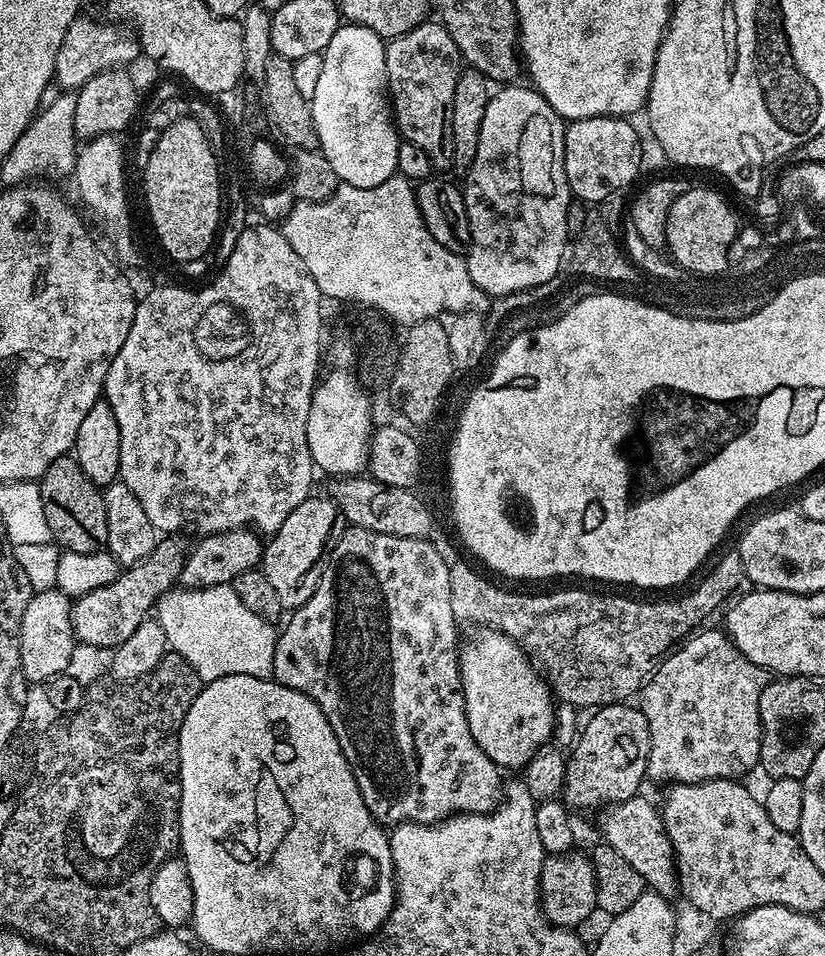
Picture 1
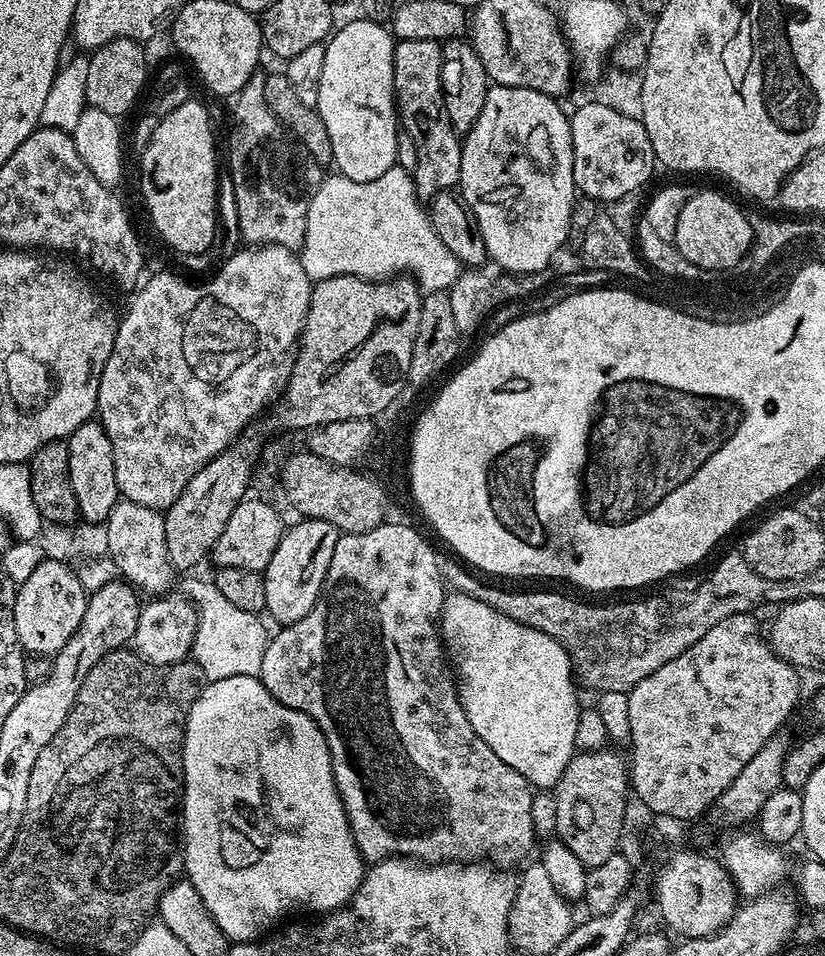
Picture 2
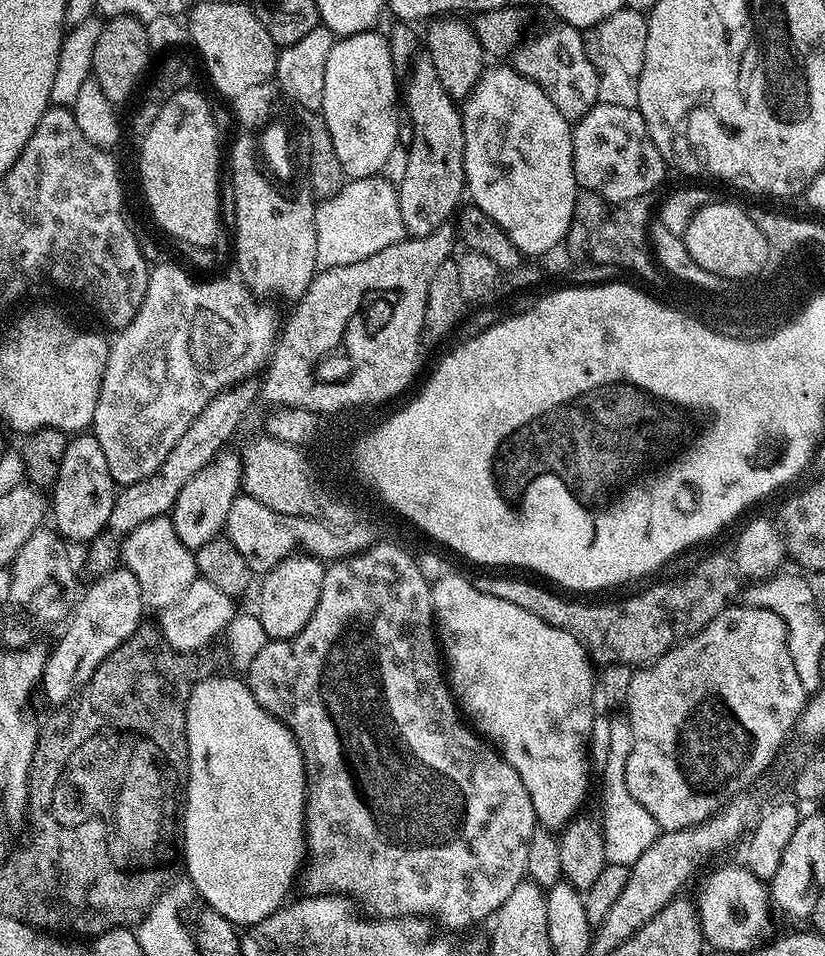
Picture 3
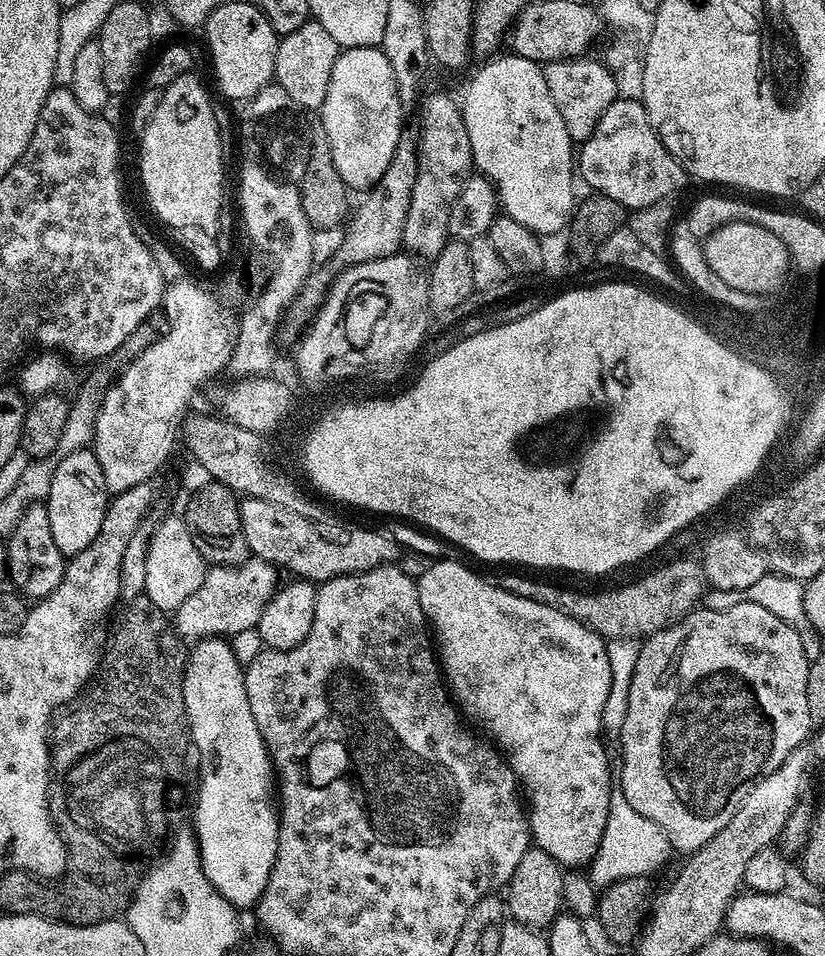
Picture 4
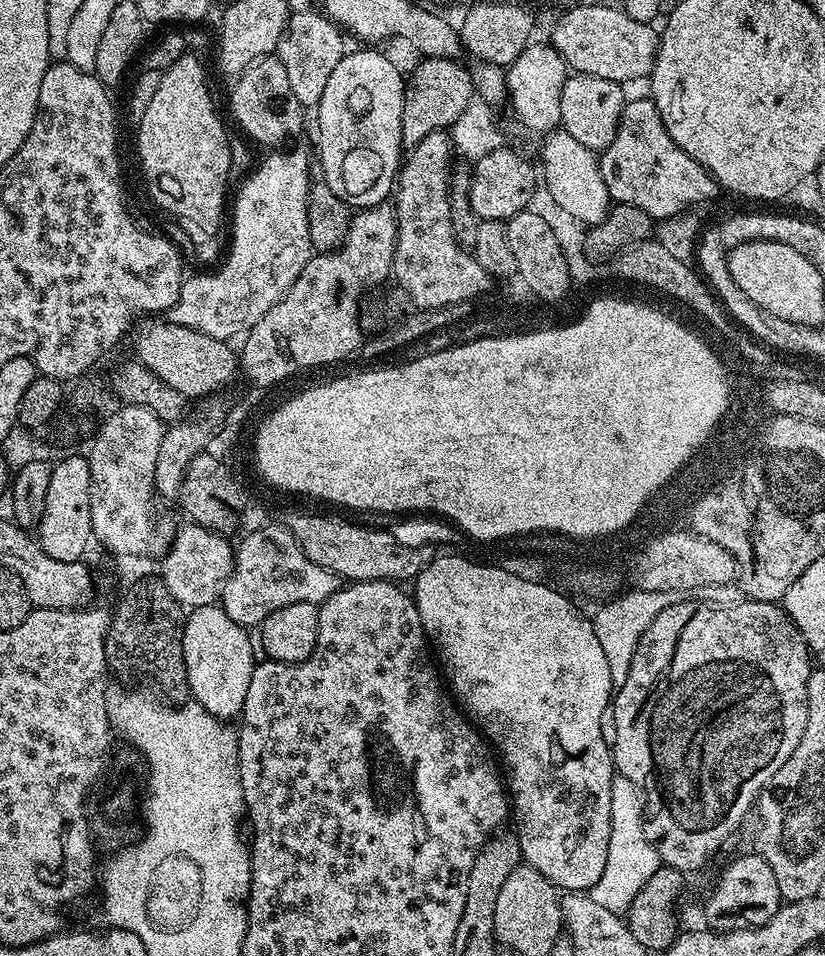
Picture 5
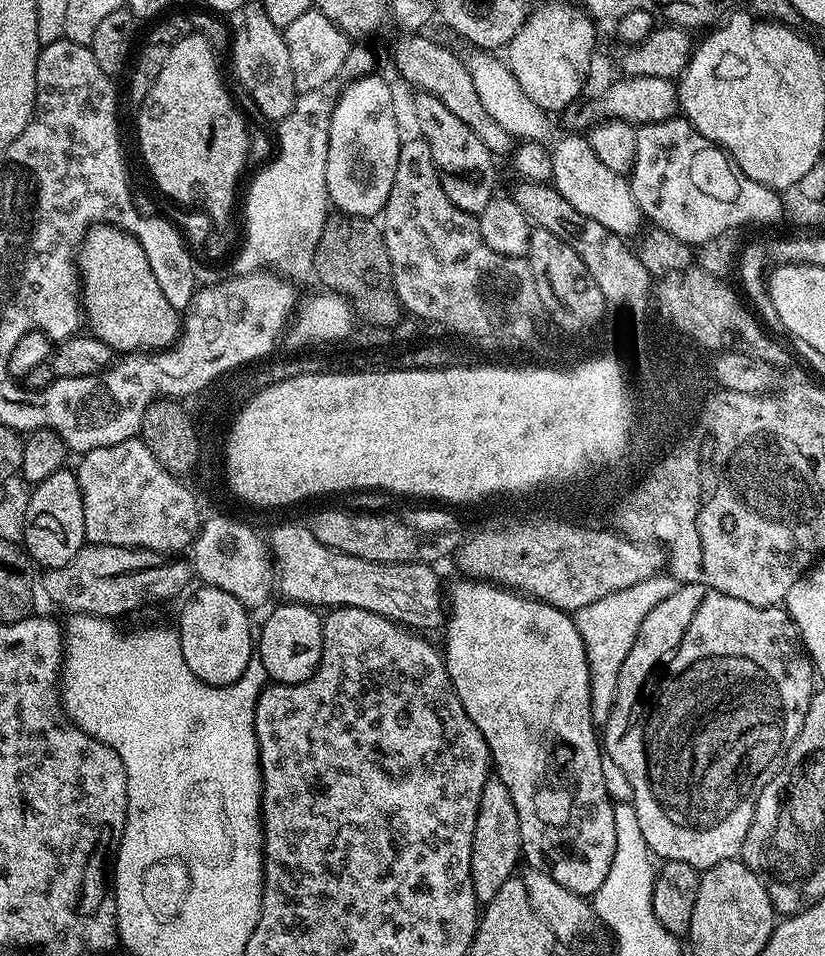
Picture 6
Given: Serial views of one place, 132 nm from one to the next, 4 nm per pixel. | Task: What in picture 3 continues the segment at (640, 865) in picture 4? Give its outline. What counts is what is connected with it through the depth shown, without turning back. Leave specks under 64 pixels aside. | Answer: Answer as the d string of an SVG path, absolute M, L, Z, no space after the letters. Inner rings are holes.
M613 717L610 724L611 743L606 766L600 772L602 778L602 802L605 806L601 817L604 841L606 842L606 858L609 864L626 865L636 862L656 841L660 829L642 804L638 802L630 790L626 788L626 760L633 749L634 736L627 717Z

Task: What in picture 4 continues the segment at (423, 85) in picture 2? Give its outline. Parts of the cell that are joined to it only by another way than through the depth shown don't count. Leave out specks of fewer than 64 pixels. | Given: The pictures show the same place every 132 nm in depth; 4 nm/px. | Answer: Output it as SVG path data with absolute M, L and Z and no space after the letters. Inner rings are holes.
M438 92L428 98L426 96L418 112L421 112L420 124L418 123L418 178L410 194L410 210L406 214L403 247L413 257L435 258L450 239L450 206L454 198L458 198L461 184L466 183L474 172L472 147L461 105L457 101L455 104L446 93Z

